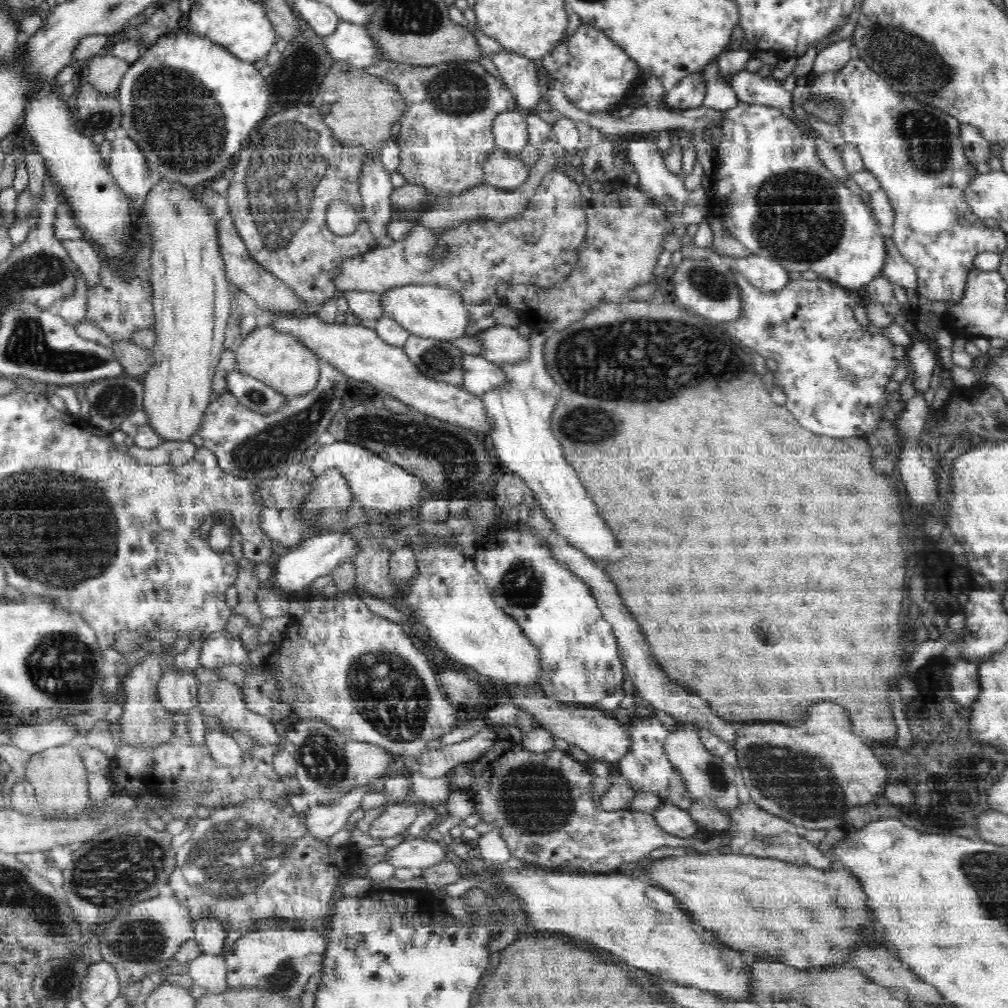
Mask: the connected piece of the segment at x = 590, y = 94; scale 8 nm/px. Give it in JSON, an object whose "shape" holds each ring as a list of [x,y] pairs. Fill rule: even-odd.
{"shape":[[[582,23],[568,38],[562,38],[553,51],[537,62],[560,84],[571,104],[589,113],[606,113],[611,107],[626,102],[641,74],[634,60],[618,44],[599,28],[586,23]]]}

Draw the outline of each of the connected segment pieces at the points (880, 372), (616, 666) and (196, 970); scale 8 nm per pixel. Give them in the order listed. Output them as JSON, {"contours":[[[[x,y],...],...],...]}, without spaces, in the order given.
{"contours":[[[[733,267],[737,287],[744,301],[741,318],[730,323],[721,323],[724,330],[734,336],[744,350],[756,352],[766,360],[776,361],[774,384],[780,386],[787,396],[785,407],[794,412],[798,422],[808,422],[812,432],[849,439],[863,437],[874,430],[880,422],[882,407],[886,404],[884,387],[890,380],[894,370],[906,358],[906,348],[896,346],[890,339],[880,334],[868,334],[864,326],[854,318],[854,309],[858,306],[858,298],[850,296],[848,290],[833,281],[818,279],[806,280],[802,277],[790,282],[782,290],[762,292],[752,286]]],[[[497,527],[477,545],[473,562],[485,579],[494,603],[517,621],[541,657],[540,690],[553,701],[593,706],[624,682],[617,637],[604,620],[593,592],[582,578],[554,560],[546,541],[523,530]]],[[[204,954],[191,960],[185,971],[193,984],[205,988],[206,992],[222,994],[230,988],[226,982],[226,961],[222,954]]]]}

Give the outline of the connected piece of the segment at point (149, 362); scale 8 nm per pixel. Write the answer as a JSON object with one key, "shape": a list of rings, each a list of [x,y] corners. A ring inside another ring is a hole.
{"shape":[[[116,340],[113,344],[114,356],[123,366],[123,374],[142,380],[154,364],[154,351],[140,348],[130,340]]]}

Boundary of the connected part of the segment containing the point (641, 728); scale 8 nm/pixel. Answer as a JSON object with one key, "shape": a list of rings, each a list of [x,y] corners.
{"shape":[[[629,714],[627,715],[626,725],[629,736],[632,736],[633,744],[632,751],[629,752],[630,761],[622,763],[624,771],[620,776],[630,781],[630,785],[634,787],[636,794],[638,792],[654,792],[663,801],[668,796],[670,779],[675,771],[665,753],[666,736],[668,736],[669,731],[653,715],[638,719]]]}

